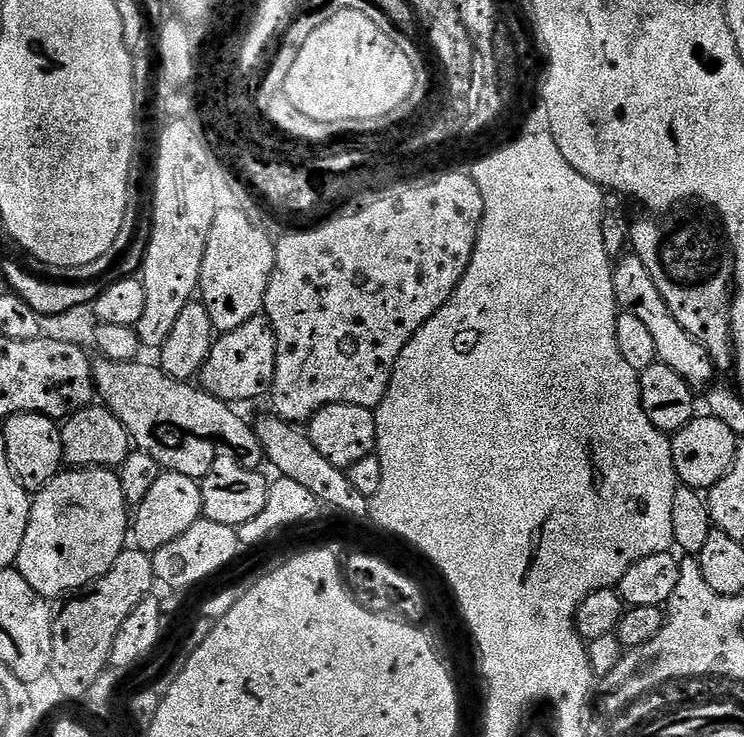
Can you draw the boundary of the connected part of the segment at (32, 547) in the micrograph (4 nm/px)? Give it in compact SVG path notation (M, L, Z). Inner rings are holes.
M72 468L71 470L61 470L44 488L32 496L32 509L30 510L30 518L26 526L26 538L22 538L22 550L18 550L18 558L16 559L14 567L16 571L22 574L22 578L26 578L26 582L30 582L30 586L34 586L34 590L38 590L40 596L45 598L60 596L59 598L64 598L69 594L79 592L81 588L87 588L99 576L105 576L114 566L118 554L124 552L129 540L130 505L128 505L126 498L122 494L122 482L120 481L119 475L110 468Z

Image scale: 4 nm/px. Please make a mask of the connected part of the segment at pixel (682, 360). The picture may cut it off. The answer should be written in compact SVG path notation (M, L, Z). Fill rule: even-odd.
M625 254L615 261L612 277L617 305L623 311L638 314L639 320L648 327L649 333L654 337L657 361L670 366L670 370L674 370L676 374L682 374L682 378L693 390L707 389L718 369L709 358L708 351L694 337L686 334L686 330L682 330L678 323L678 318L670 314L670 306L666 306L666 298L658 294L658 286L654 286L650 270L646 270L646 266L642 266L642 262L634 254Z

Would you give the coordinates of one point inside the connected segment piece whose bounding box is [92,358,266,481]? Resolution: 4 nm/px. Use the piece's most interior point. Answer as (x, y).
(183, 428)

